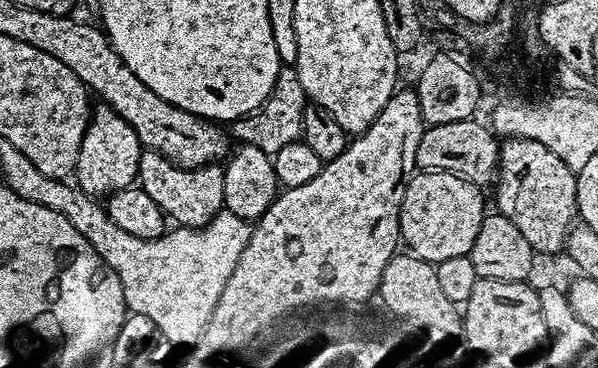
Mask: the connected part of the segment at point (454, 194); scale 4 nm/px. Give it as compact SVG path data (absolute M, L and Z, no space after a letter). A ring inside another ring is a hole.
M417 171L408 179L400 208L403 244L416 256L433 263L471 254L478 227L486 216L481 186L458 173Z

